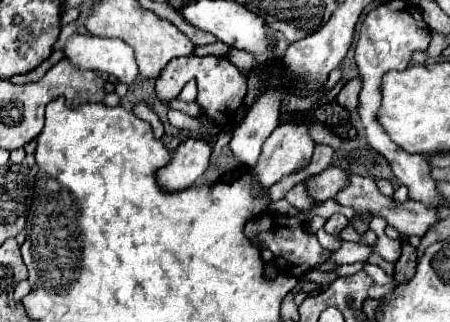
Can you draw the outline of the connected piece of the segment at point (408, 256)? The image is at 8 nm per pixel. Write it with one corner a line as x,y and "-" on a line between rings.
404,238
402,240
402,256
398,258
398,262
394,264
394,280
396,282
406,282
412,278
414,270
416,270
416,260
418,260
418,254
416,254
416,248
408,244
408,240

